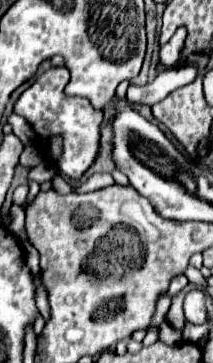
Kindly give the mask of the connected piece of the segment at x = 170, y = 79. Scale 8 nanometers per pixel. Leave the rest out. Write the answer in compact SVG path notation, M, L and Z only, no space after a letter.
M188 65L159 73L143 87L129 85L127 99L131 105L149 105L162 101L172 91L191 83L197 75L196 65Z

